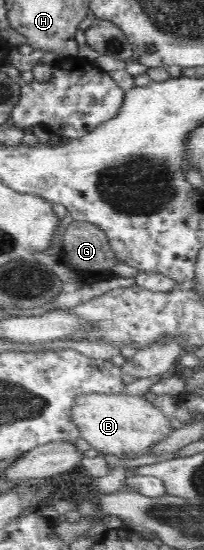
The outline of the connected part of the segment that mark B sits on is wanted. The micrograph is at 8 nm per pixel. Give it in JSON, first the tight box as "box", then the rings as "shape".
{"box":[71,392,174,455],"shape":[[[123,392],[81,394],[75,398],[71,417],[79,428],[80,437],[87,440],[98,454],[104,455],[146,453],[174,431],[174,423],[150,401],[143,396],[128,395]]]}

